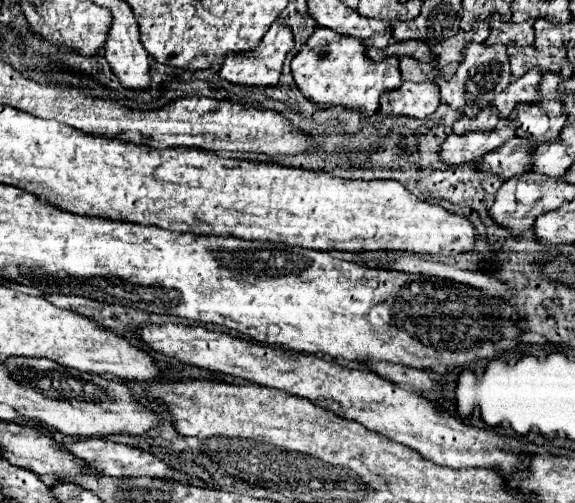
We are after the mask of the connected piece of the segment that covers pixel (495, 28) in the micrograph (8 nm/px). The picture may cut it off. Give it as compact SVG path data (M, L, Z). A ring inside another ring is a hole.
M500 16L490 18L490 36L486 38L486 44L512 44L512 46L532 46L534 44L534 20L526 20L520 24L504 22Z

